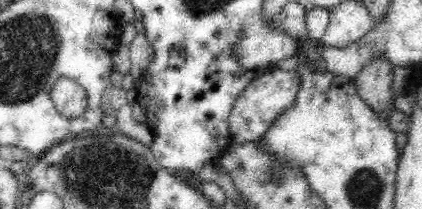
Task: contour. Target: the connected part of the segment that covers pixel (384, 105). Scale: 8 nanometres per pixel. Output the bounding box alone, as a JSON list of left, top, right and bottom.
[353,59,393,120]

